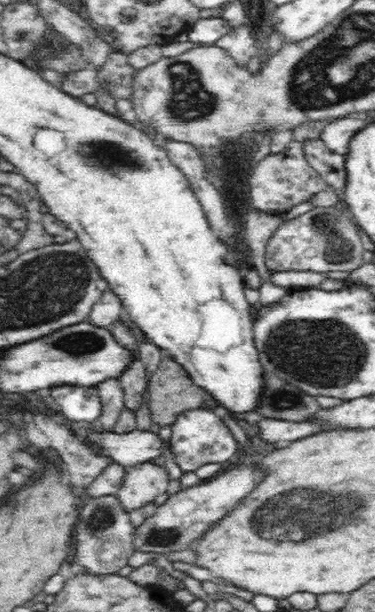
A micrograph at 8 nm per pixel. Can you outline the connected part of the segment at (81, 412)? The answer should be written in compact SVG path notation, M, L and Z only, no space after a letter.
M54 385L48 389L56 407L73 423L86 421L96 423L100 415L98 388L77 385Z

